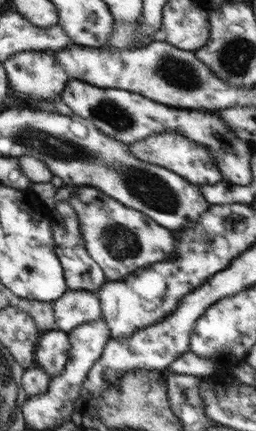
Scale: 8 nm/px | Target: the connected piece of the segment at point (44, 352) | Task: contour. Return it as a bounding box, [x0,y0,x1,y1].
[34,331,72,377]

